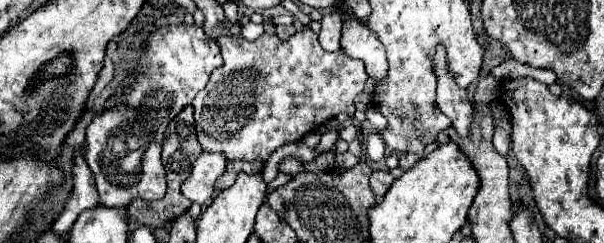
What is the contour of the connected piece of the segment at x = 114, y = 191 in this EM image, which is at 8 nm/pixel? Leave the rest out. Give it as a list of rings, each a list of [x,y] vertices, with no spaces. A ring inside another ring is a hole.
[[[187,24],[165,26],[153,32],[145,40],[143,52],[139,56],[139,66],[135,68],[135,76],[131,78],[129,88],[125,86],[125,92],[115,92],[107,100],[105,110],[97,114],[87,128],[85,156],[87,156],[89,168],[95,174],[101,204],[119,208],[119,206],[129,206],[129,202],[135,198],[143,198],[147,202],[163,198],[165,188],[167,188],[165,170],[161,164],[161,144],[163,144],[165,128],[185,106],[193,102],[197,92],[201,92],[207,86],[209,74],[219,66],[223,66],[219,46],[205,36],[201,26],[195,26],[195,24],[193,26],[187,26]]]

